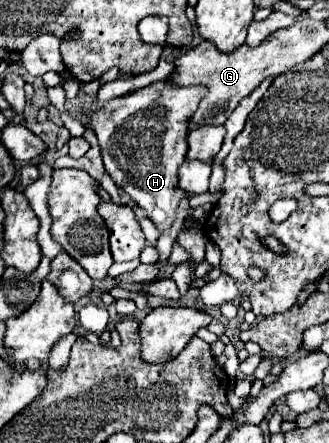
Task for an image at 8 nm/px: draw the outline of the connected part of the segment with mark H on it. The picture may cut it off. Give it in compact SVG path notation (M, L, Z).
M154 82L142 90L136 90L132 94L126 94L122 98L106 102L104 106L98 106L96 110L88 114L80 114L84 124L88 124L100 142L102 148L102 160L104 168L110 174L110 178L116 182L118 188L122 188L140 208L146 210L148 218L156 224L160 230L158 238L158 252L160 260L168 260L172 252L172 244L176 242L178 234L182 232L184 218L188 216L188 196L184 190L178 188L178 168L186 160L186 150L188 150L188 118L194 114L198 108L198 102L204 98L206 88L204 86L172 86L168 82Z

